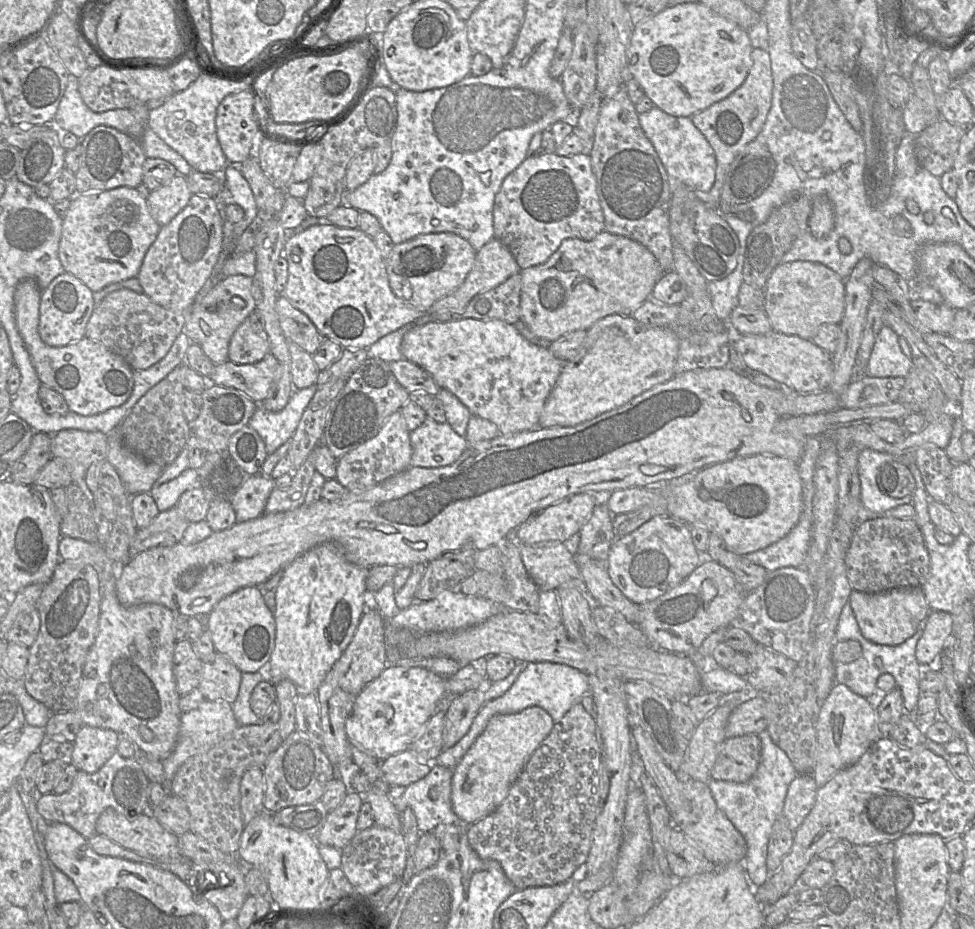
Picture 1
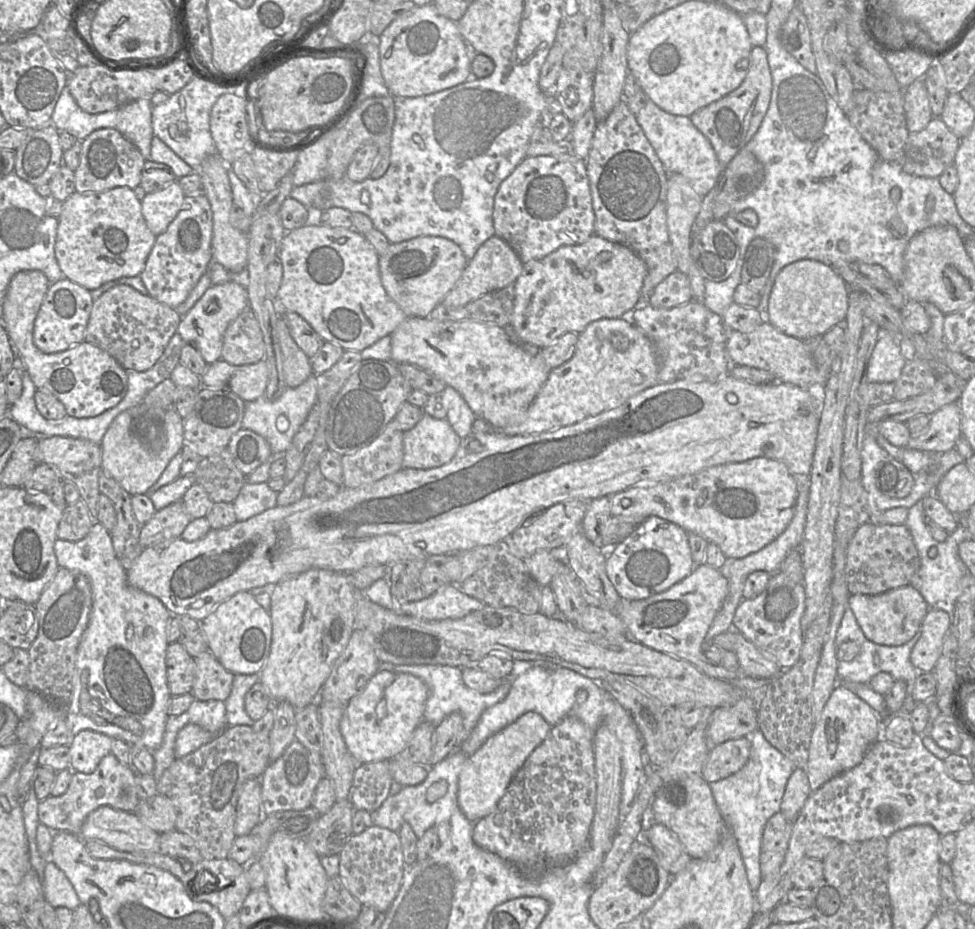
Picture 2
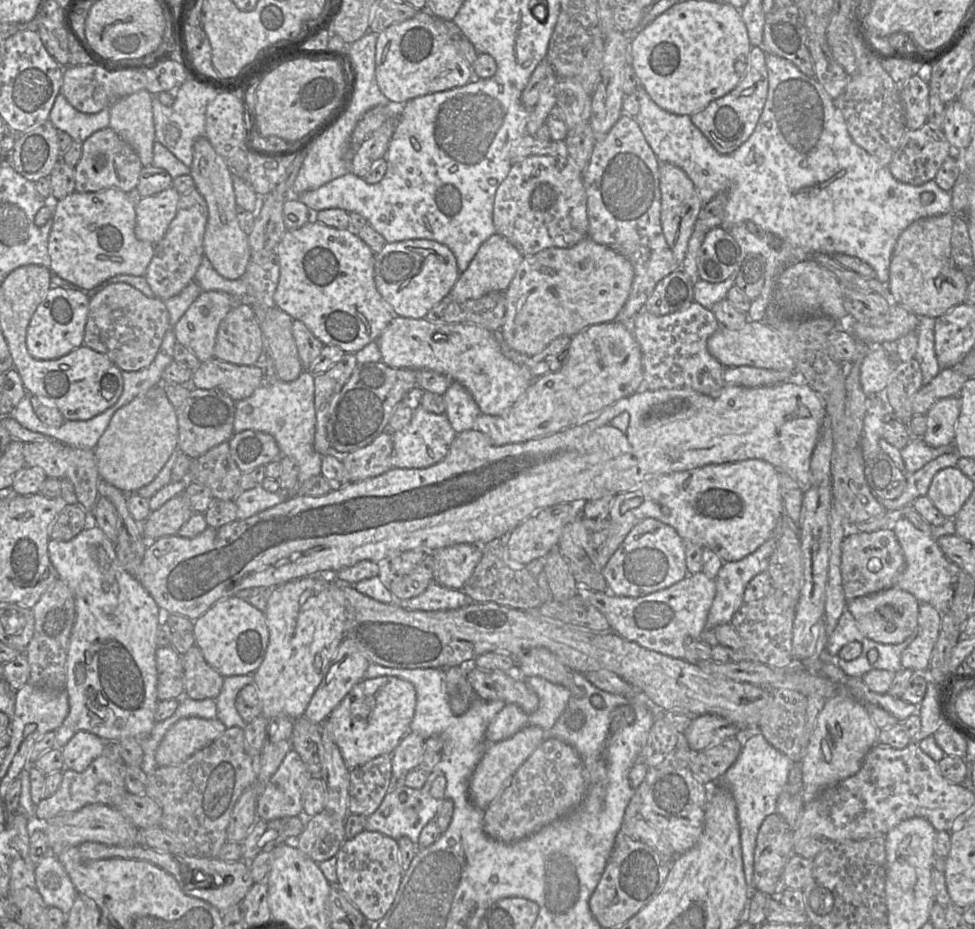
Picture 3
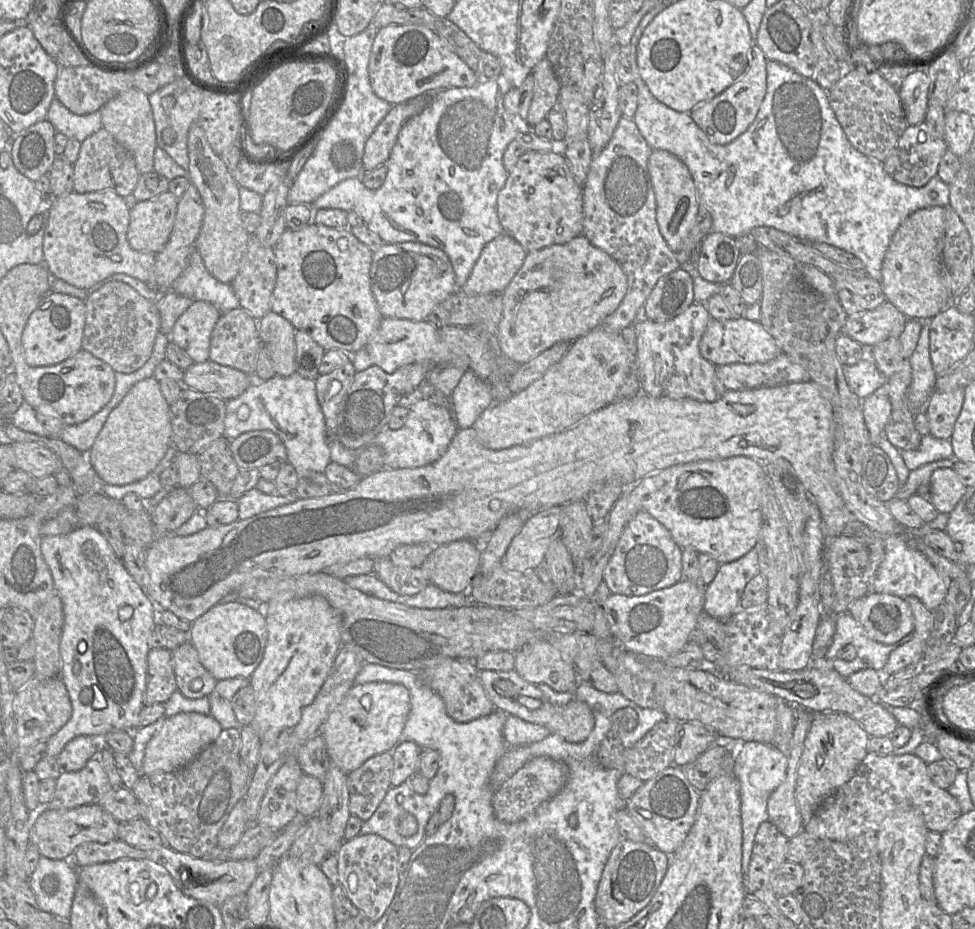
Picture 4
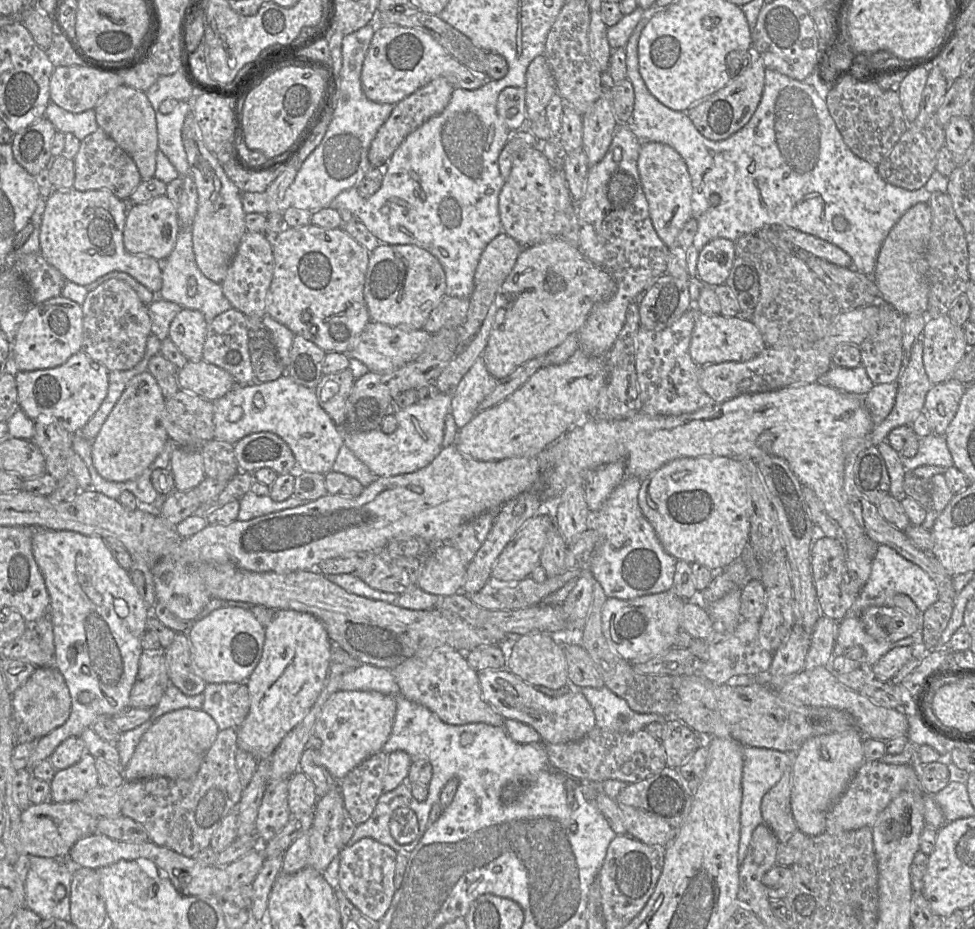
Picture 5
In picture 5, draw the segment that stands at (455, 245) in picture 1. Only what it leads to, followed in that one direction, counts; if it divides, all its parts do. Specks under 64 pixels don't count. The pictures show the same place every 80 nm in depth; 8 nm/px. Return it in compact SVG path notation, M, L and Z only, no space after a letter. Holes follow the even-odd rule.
M380 243L370 252L365 275L364 299L370 320L409 329L423 328L431 311L445 296L444 270L428 251L415 245Z

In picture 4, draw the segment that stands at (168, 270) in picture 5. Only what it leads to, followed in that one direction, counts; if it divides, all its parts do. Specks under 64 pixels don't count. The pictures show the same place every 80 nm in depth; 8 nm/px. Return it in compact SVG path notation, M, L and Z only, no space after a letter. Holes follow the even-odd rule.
M193 249L189 263L170 290L194 300L204 300L221 313L239 307L239 300L230 283L214 278L206 269L197 249Z

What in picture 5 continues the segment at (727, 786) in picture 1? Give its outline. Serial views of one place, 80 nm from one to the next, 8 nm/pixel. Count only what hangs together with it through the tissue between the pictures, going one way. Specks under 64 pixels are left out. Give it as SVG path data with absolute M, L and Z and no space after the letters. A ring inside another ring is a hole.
M743 747L742 802L740 810L739 867L743 863L755 828L764 823L761 813L763 797L781 780L790 765L790 755L785 752L757 747Z

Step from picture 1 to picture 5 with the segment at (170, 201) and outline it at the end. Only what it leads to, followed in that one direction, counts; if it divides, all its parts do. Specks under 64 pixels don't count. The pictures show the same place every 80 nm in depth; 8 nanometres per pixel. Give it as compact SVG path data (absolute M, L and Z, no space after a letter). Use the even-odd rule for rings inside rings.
M161 195L149 202L135 204L127 212L123 230L124 247L131 254L164 261L173 250L180 229L177 205L166 195Z

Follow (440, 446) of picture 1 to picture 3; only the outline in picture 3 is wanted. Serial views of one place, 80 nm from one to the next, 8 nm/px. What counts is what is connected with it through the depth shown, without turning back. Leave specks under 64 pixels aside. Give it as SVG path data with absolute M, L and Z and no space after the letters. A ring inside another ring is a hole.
M421 406L414 410L410 422L400 431L392 432L392 468L427 468L440 462L456 436L445 414L434 414Z

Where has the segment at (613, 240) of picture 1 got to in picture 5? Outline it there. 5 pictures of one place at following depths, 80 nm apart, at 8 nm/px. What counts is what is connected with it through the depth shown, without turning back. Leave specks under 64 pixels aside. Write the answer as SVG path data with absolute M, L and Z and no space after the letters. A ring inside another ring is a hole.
M555 238L523 247L512 271L501 283L496 296L494 320L482 354L488 372L500 381L527 361L545 356L562 344L570 334L579 332L594 307L609 299L614 292L615 283L612 278L588 260L577 244Z

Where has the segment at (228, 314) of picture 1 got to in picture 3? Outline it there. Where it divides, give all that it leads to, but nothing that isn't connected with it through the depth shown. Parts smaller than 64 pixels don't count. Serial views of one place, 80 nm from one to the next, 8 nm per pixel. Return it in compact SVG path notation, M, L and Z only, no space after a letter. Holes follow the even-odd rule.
M205 291L192 302L173 326L178 343L205 362L213 357L220 322L239 300L223 291Z

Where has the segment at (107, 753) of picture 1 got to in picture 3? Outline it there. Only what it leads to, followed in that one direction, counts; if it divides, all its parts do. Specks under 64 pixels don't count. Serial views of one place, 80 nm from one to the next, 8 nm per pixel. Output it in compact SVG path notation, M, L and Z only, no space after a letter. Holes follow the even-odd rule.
M79 731L62 748L64 768L75 772L85 771L98 757L103 755L106 742L99 736Z

